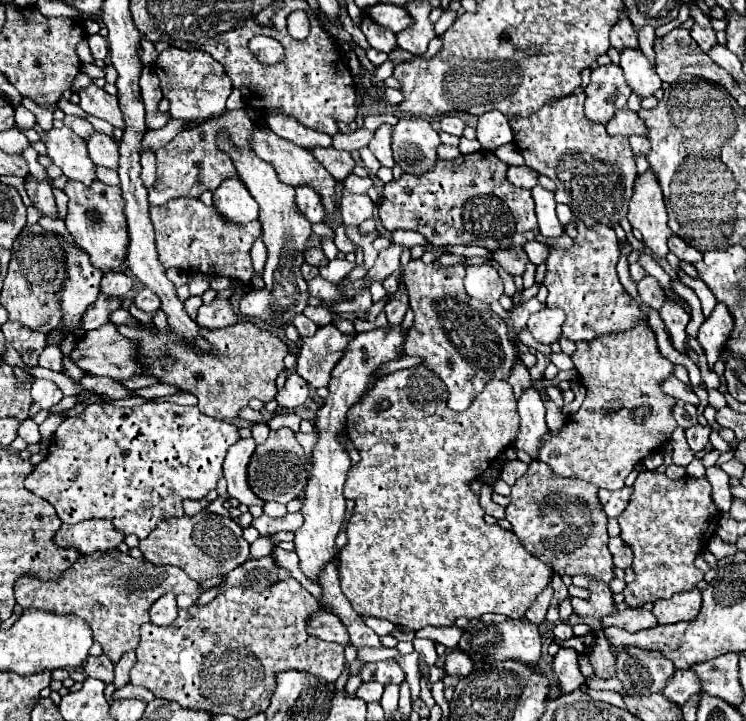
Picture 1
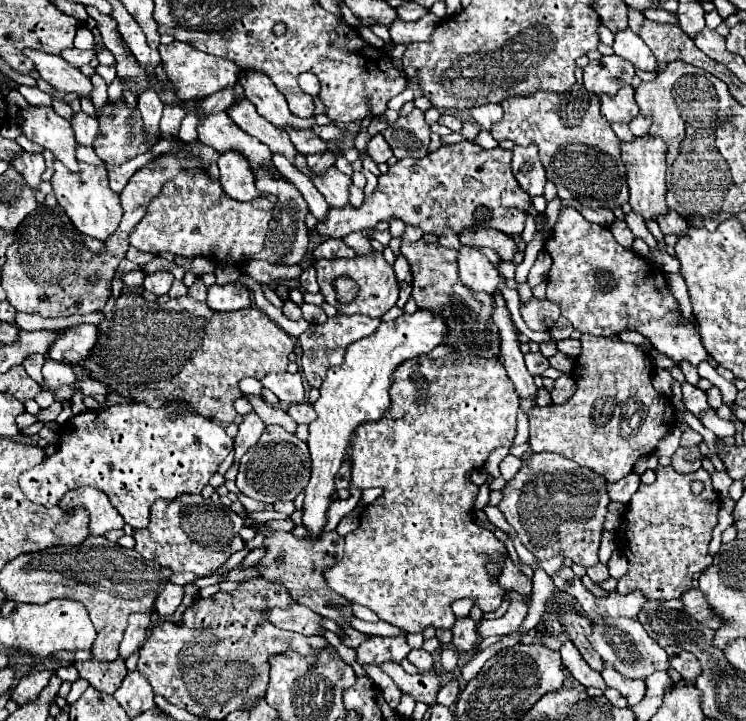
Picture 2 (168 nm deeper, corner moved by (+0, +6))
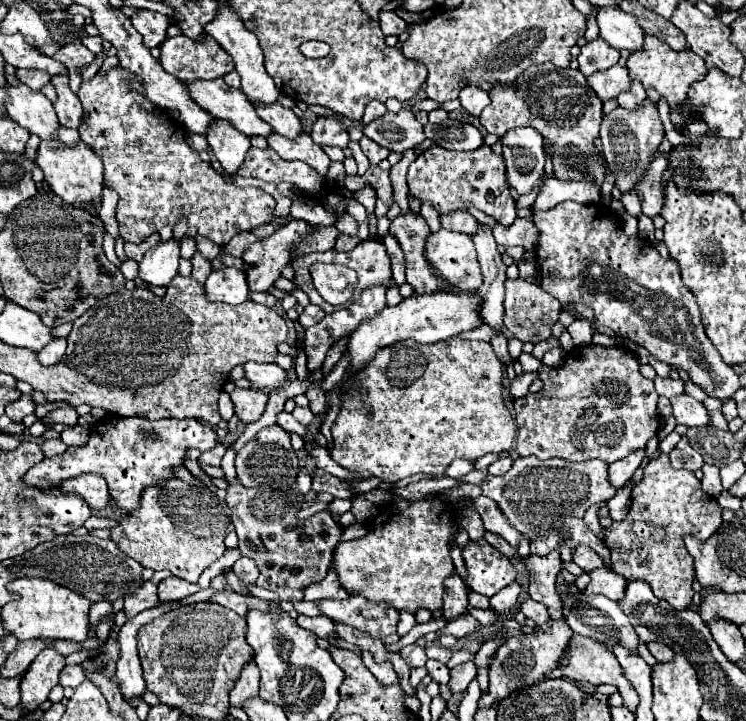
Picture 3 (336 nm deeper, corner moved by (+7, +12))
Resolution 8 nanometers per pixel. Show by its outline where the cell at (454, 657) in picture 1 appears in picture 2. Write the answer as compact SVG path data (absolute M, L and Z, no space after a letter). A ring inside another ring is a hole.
M459 618L453 626L453 646L465 654L465 652L471 652L475 648L475 642L477 642L477 624L471 620L471 618Z

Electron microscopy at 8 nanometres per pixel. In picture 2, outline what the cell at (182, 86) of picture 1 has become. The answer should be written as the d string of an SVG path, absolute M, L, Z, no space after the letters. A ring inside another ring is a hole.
M175 40L171 44L161 44L157 50L161 54L161 64L163 64L165 72L167 72L167 78L171 82L175 94L183 102L207 98L207 96L223 90L223 86L235 84L239 80L239 68L233 62L211 56L211 54L205 54L205 52L193 48L187 42L177 42Z

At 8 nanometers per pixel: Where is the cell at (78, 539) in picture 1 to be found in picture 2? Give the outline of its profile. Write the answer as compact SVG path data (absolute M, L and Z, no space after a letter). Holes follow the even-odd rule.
M77 488L65 494L59 502L59 508L71 512L75 508L85 508L89 512L89 534L103 536L109 530L117 530L125 526L121 514L111 506L107 496L97 488Z

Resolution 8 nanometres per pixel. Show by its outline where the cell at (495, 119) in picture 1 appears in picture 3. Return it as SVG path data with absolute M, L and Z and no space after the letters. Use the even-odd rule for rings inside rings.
M466 86L460 90L460 102L462 102L462 108L468 110L472 116L480 116L480 112L490 104L490 96L488 92L484 92L482 88L476 88L476 86Z

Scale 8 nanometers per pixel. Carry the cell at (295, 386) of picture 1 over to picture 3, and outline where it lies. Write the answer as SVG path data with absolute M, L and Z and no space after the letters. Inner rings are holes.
M248 362L242 366L246 378L254 388L282 388L286 384L286 370L282 370L276 364L266 364L266 362Z

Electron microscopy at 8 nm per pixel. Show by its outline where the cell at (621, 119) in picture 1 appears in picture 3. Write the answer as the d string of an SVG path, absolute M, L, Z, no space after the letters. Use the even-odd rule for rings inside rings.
M614 64L612 68L608 68L604 72L594 72L592 76L588 76L588 84L594 88L594 92L598 94L600 100L616 98L622 90L626 90L630 86L628 68Z

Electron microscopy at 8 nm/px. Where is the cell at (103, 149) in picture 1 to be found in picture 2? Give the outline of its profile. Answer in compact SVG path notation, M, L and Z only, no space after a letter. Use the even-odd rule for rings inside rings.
M77 112L71 120L71 126L75 130L75 138L77 144L83 146L93 146L97 134L99 134L99 120L97 118L89 118L85 112Z

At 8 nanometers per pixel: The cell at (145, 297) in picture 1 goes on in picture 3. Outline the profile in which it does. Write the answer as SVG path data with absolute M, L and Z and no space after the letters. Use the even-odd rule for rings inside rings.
M170 238L166 242L158 242L144 254L140 262L138 276L152 286L168 286L172 278L178 274L178 260L180 260L180 242Z

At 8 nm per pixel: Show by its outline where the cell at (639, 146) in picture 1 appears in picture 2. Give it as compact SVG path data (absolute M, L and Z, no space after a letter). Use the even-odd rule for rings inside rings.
M639 114L639 118L635 118L633 122L629 122L629 130L631 130L635 136L645 136L647 130L649 130L649 126L651 126L651 118L641 116L641 114Z

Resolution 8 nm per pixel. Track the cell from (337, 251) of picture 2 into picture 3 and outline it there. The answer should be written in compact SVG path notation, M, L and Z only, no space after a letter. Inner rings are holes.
M340 234L338 240L336 240L334 250L338 250L338 252L348 252L348 250L352 250L356 244L360 244L360 242L362 242L362 240L360 240L358 236L346 236L346 234Z

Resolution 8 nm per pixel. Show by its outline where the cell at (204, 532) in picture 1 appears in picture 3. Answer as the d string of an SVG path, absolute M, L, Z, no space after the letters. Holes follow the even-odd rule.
M172 478L172 480L166 480L164 484L144 488L142 498L140 498L140 506L136 510L132 510L132 514L120 518L116 528L110 528L110 532L112 532L110 538L118 544L118 548L128 558L134 558L144 568L168 570L178 578L184 578L188 582L198 582L200 574L224 554L224 550L226 550L224 538L232 530L234 530L234 524L232 524L232 518L228 512L228 504L224 500L220 500L208 488L200 488L196 484L188 484L184 480Z

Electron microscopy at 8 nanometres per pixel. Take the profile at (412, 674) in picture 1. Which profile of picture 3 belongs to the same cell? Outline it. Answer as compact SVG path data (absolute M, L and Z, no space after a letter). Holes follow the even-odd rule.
M464 614L464 616L460 616L458 620L452 620L446 628L442 628L442 630L438 632L438 636L442 636L442 634L452 634L452 636L456 636L456 638L464 638L464 636L474 634L478 628L480 628L478 620L476 620L474 616L470 616L470 614Z

